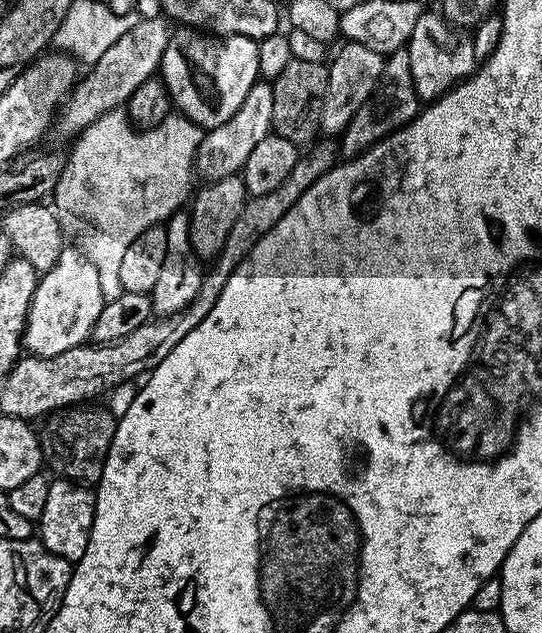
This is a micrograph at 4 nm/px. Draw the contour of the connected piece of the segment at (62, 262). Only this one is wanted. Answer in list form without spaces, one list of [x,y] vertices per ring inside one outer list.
[[[61,247],[54,266],[49,272],[39,277],[36,289],[30,302],[28,317],[24,323],[23,347],[33,356],[53,356],[62,354],[62,350],[70,350],[74,346],[85,343],[94,330],[94,322],[98,322],[98,314],[102,314],[102,290],[98,287],[98,272],[79,247]]]

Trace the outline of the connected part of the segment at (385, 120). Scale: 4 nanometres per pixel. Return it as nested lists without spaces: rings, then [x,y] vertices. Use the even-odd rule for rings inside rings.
[[[407,47],[384,56],[382,74],[378,74],[378,82],[366,102],[350,118],[338,140],[338,152],[341,157],[361,156],[367,148],[375,146],[384,136],[406,126],[420,113],[422,101],[414,90],[414,78],[410,74],[410,54]]]

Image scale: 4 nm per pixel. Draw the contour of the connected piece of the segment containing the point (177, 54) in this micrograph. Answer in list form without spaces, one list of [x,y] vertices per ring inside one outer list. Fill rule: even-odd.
[[[187,26],[177,27],[169,35],[158,69],[159,79],[168,87],[179,115],[205,130],[231,118],[259,75],[257,41],[249,36],[213,36]]]

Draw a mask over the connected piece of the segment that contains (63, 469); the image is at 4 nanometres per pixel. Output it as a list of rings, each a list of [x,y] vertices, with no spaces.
[[[80,406],[75,410],[65,411],[52,418],[57,420],[49,419],[49,424],[45,426],[44,432],[42,431],[42,448],[47,453],[47,467],[49,464],[59,479],[70,480],[81,486],[99,484],[110,442],[114,442],[114,430],[118,419],[115,411],[112,413],[104,408],[90,407],[94,406]]]

